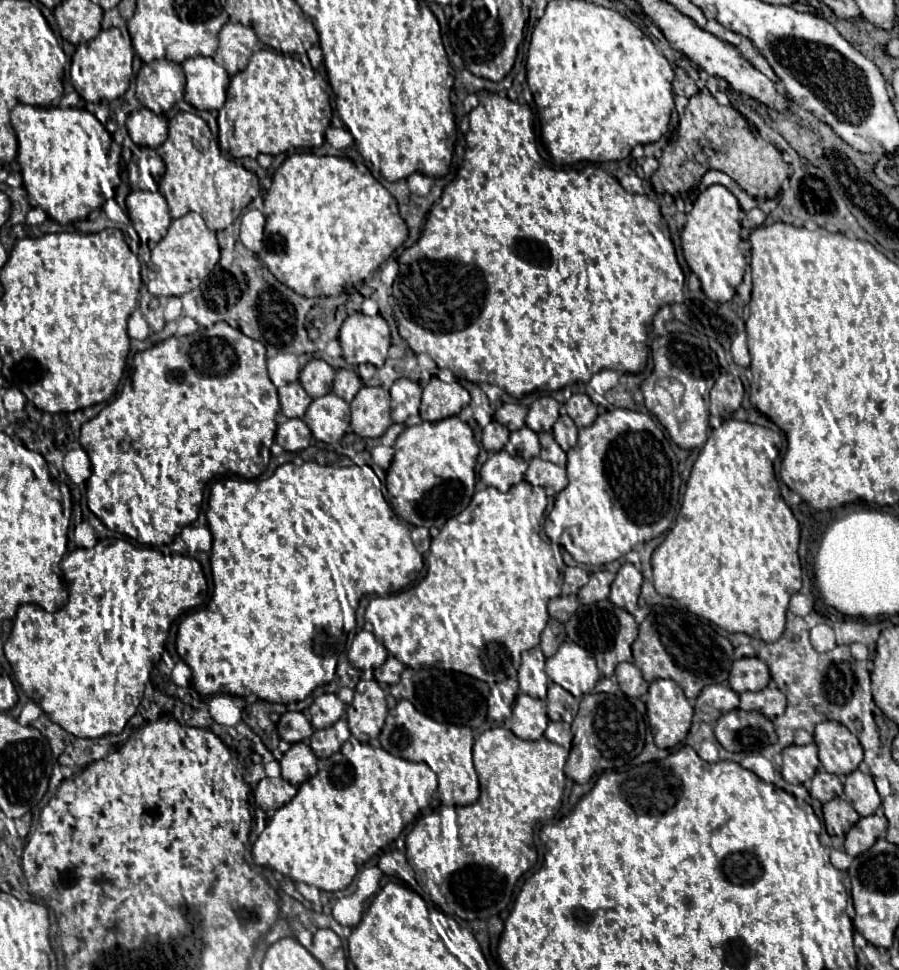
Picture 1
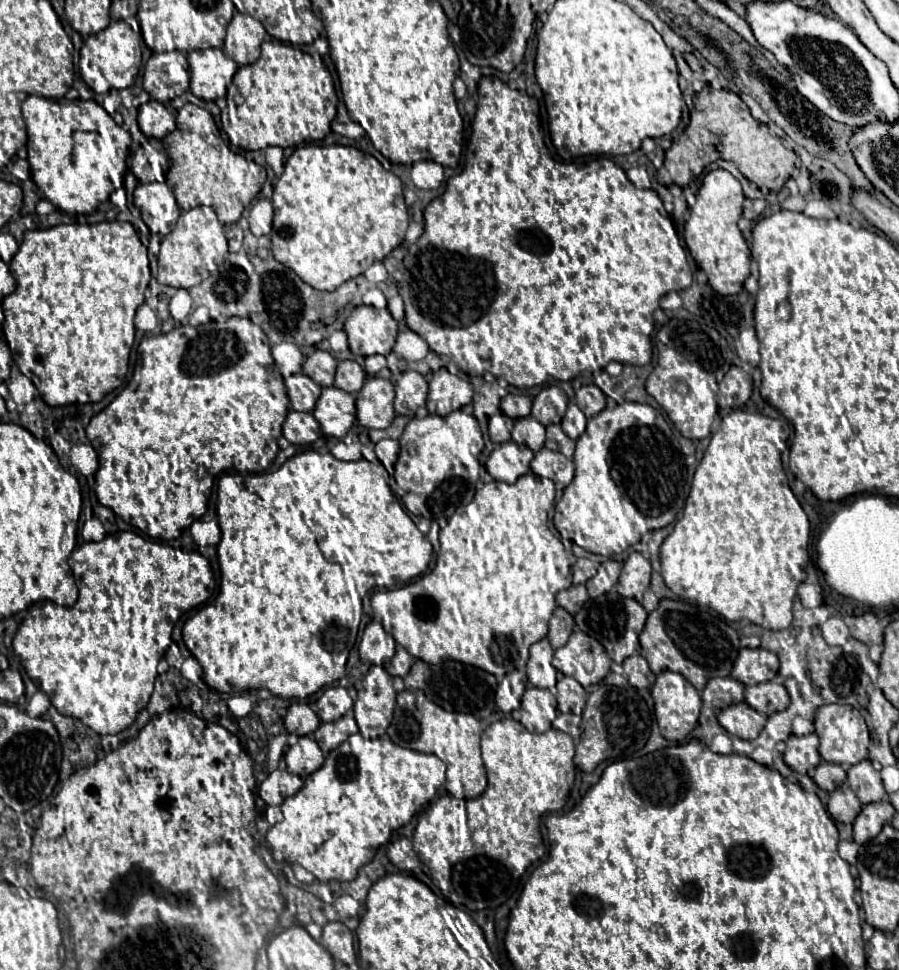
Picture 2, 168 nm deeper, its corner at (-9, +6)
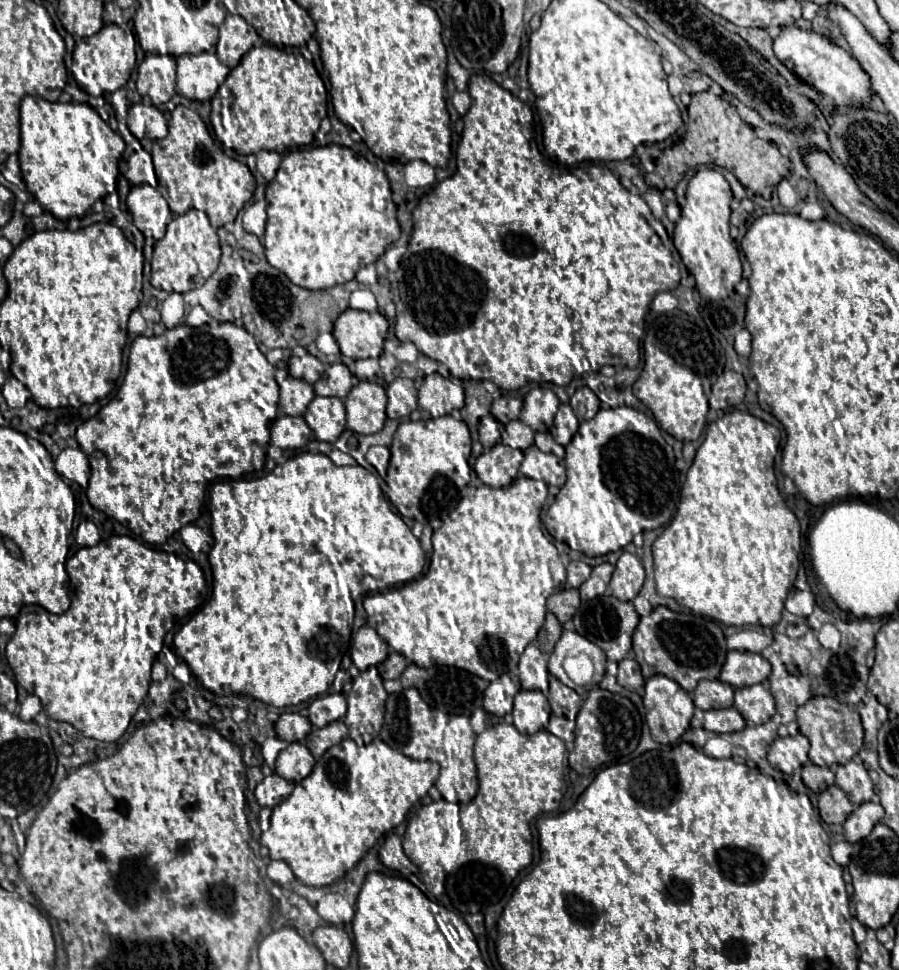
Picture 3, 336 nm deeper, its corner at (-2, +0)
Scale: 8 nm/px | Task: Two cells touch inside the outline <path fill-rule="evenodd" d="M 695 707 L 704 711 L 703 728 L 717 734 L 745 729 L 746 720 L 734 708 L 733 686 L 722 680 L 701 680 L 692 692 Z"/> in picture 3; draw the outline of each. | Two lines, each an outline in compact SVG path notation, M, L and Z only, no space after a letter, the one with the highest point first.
M701 680L691 695L695 707L703 711L734 707L733 686L722 680Z
M734 707L704 711L703 728L717 734L734 733L745 729L746 720Z

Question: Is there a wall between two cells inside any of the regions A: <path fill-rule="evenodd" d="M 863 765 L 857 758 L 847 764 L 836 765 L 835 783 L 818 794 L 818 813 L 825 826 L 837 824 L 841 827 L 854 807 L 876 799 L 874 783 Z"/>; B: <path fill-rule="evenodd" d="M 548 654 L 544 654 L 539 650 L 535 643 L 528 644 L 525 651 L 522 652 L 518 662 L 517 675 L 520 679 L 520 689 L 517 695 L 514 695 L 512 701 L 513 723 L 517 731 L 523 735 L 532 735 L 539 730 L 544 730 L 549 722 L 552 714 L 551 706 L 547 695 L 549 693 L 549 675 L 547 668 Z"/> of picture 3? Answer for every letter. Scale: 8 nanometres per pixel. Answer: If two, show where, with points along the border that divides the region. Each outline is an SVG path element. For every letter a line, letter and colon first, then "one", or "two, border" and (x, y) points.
A: two, border (834, 784), (845, 793), (848, 800), (854, 806)
B: two, border (520, 689), (536, 689), (546, 696)

